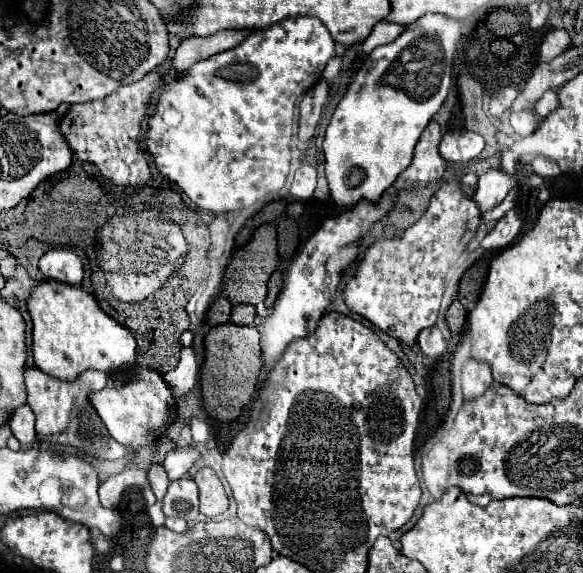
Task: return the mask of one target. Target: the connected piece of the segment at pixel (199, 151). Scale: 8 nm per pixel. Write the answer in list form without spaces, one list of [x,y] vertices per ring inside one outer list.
[[[287,18],[283,22],[277,22],[265,30],[257,30],[251,32],[239,46],[225,50],[221,54],[215,54],[207,60],[201,60],[197,64],[193,64],[185,76],[181,80],[175,80],[171,84],[167,84],[167,90],[161,94],[157,106],[155,106],[155,114],[149,120],[149,132],[145,138],[145,144],[149,148],[149,152],[155,158],[155,166],[159,168],[159,172],[163,176],[167,176],[171,182],[175,182],[189,198],[191,202],[201,208],[201,210],[209,210],[215,214],[225,214],[225,212],[233,212],[233,210],[241,210],[241,208],[249,208],[251,204],[255,204],[259,198],[277,192],[285,186],[287,174],[289,174],[289,142],[291,142],[291,134],[293,134],[293,108],[295,102],[313,86],[317,84],[317,80],[321,80],[321,74],[327,66],[327,62],[335,58],[335,40],[331,38],[327,26],[317,20],[317,18]]]

